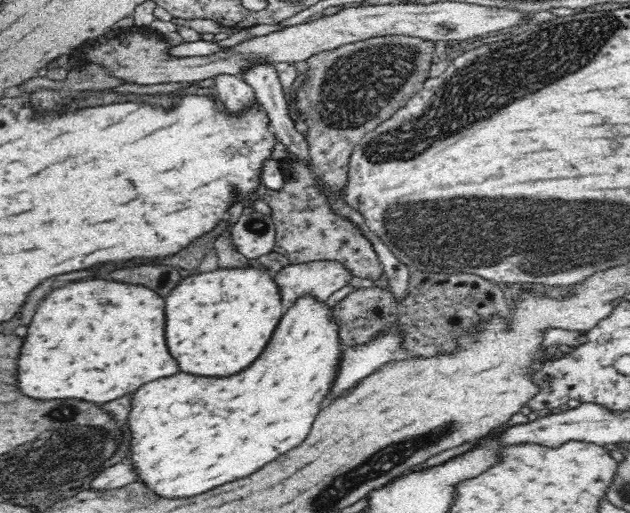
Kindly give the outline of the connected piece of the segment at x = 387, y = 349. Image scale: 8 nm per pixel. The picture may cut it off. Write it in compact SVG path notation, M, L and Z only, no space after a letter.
M398 331L394 333L382 333L365 345L355 346L348 350L342 350L343 355L339 364L338 376L332 386L330 396L340 396L348 392L354 384L358 384L362 378L372 374L376 368L384 366L392 360L406 360L411 353L400 347Z

